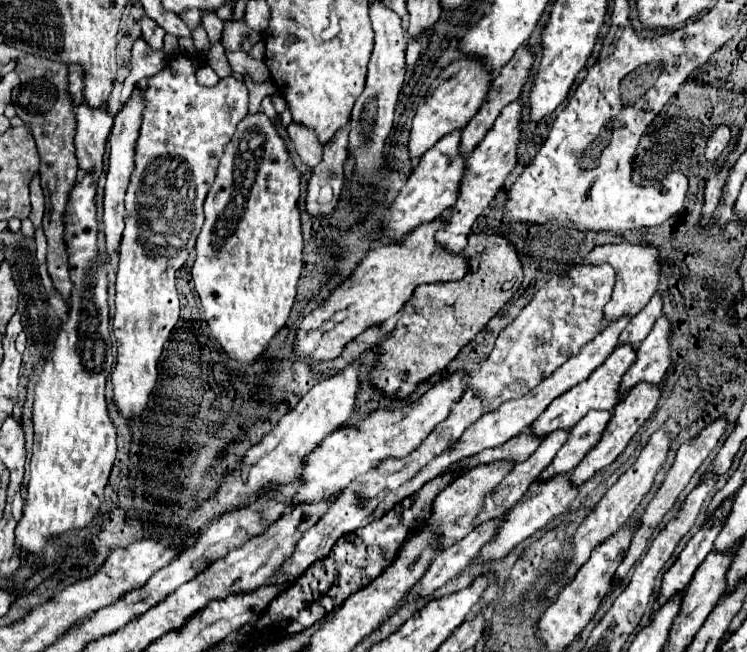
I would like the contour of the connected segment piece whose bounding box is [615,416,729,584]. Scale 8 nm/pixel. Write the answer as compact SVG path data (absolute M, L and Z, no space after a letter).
M719 416L719 418L715 418L713 422L709 422L709 424L701 430L701 434L697 434L697 436L691 438L691 440L687 440L687 442L677 450L677 456L675 456L675 464L673 464L673 468L671 468L669 474L665 476L665 480L663 480L661 488L657 490L655 498L653 498L653 500L649 502L649 506L645 508L645 514L643 514L643 518L641 518L641 528L635 532L635 536L633 536L633 540L631 540L631 546L629 546L629 550L627 550L627 556L625 556L625 560L621 562L621 568L617 570L617 580L615 580L615 584L617 584L619 580L623 580L623 578L627 576L627 572L629 572L629 568L641 558L641 554L643 554L645 548L647 548L647 540L651 538L651 534L653 534L655 528L659 526L661 518L673 508L673 504L677 502L677 496L679 496L679 494L683 492L683 488L689 484L691 476L697 472L697 468L703 464L703 460L709 456L709 452L717 446L717 442L719 442L721 436L725 434L727 426L729 426L729 420L727 420L725 416Z

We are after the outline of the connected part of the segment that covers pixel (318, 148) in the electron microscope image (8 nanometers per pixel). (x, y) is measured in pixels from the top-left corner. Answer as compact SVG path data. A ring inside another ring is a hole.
M291 122L287 126L287 134L289 134L289 140L293 142L295 152L299 154L301 162L305 166L313 168L321 160L321 152L323 152L323 146L319 144L315 132L311 128L301 128L301 124Z

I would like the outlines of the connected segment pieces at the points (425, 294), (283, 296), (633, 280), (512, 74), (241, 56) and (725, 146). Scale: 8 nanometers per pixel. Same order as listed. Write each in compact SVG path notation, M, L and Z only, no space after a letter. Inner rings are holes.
M471 234L463 252L471 260L465 278L421 284L405 304L393 334L381 342L381 360L371 374L371 382L385 394L405 398L421 380L441 372L521 288L523 266L519 252L505 236Z
M263 112L247 116L227 144L217 180L205 198L205 224L197 236L197 258L191 268L205 320L223 352L241 366L255 364L271 338L285 326L303 268L303 234L299 220L299 172L289 158L283 138Z
M621 242L621 244L603 244L603 246L595 246L583 262L591 262L591 264L601 264L601 262L609 262L615 268L617 274L617 282L613 288L613 296L611 302L605 306L605 320L617 320L623 314L635 316L649 300L651 296L657 292L659 280L661 280L661 272L665 266L665 260L661 256L661 250L655 244L631 244L631 242Z
M523 44L521 48L517 48L515 56L503 66L503 70L493 78L491 88L489 88L489 94L487 94L483 106L479 108L479 112L473 116L473 120L471 120L471 122L465 126L465 130L463 130L463 136L461 136L461 152L465 152L465 154L473 152L473 148L485 138L485 134L489 132L489 128L493 126L493 122L497 120L497 116L501 114L501 110L503 110L507 104L511 104L513 100L519 98L519 94L521 94L521 90L523 90L523 86L525 86L525 82L529 80L533 60L535 60L535 54L533 54L531 46L529 46L529 44Z
M227 52L227 60L229 60L229 64L233 66L235 72L247 74L255 84L261 84L261 82L271 78L265 62L253 58L251 54L245 56L245 52Z
M727 126L717 128L707 144L707 150L705 150L707 160L715 164L719 160L719 156L723 156L723 152L729 150L729 146L731 146L731 130Z

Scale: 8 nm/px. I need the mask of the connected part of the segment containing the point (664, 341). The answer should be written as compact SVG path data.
M661 316L649 336L637 346L637 362L625 374L621 396L625 396L629 388L643 380L649 384L659 384L665 378L667 368L671 366L671 336L671 320L667 316Z

